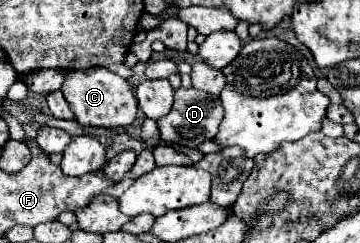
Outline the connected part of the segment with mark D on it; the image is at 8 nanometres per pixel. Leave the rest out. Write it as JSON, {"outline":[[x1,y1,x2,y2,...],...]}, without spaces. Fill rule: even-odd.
{"outline":[[178,88,174,94,172,110,164,118,158,120,160,140,166,144,196,148,198,144,212,140,212,136,216,136,222,114,224,114,224,110,222,110,218,96,212,96,208,92,200,92,196,88]]}

